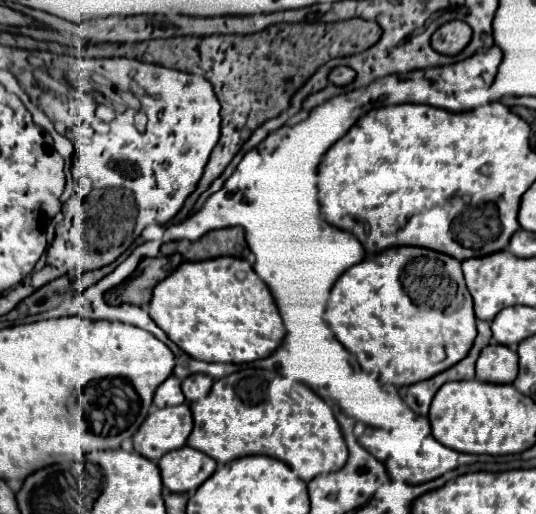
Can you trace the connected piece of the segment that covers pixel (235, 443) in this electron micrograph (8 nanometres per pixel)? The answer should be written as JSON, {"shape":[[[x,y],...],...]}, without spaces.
{"shape":[[[246,368],[226,378],[220,378],[218,382],[212,384],[210,394],[198,402],[192,402],[190,408],[194,414],[194,430],[188,436],[188,446],[208,454],[218,464],[226,464],[230,460],[252,454],[264,454],[288,464],[296,472],[296,476],[300,476],[300,480],[310,482],[316,474],[320,476],[340,470],[348,460],[348,448],[344,436],[326,402],[318,398],[308,386],[286,382],[286,378],[282,378],[278,372],[272,370]]]}

